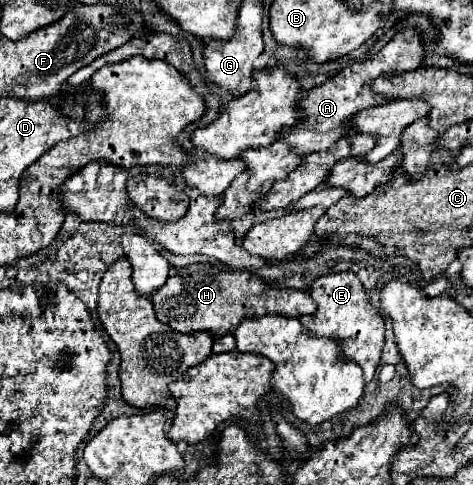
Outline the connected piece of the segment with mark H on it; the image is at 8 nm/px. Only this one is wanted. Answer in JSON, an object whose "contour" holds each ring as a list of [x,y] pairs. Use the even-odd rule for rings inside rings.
{"contour":[[[195,263],[189,265],[185,269],[173,269],[169,279],[165,281],[165,285],[161,289],[157,289],[157,293],[151,295],[157,319],[165,325],[169,325],[175,331],[181,333],[195,333],[195,331],[211,331],[217,337],[233,333],[239,325],[239,321],[243,319],[243,315],[247,317],[261,317],[261,315],[283,315],[283,317],[303,317],[303,315],[311,315],[317,305],[311,299],[311,295],[307,291],[299,291],[299,289],[289,289],[289,287],[269,287],[261,277],[257,277],[255,273],[247,273],[247,271],[221,271],[217,267],[211,267],[209,263]]]}

